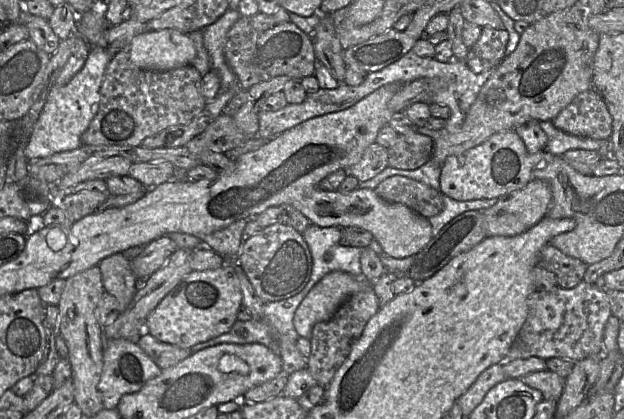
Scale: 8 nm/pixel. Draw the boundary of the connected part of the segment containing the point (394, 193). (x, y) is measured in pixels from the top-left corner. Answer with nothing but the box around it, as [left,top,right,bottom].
[374,176,443,218]

